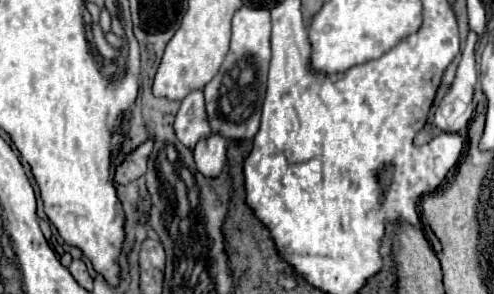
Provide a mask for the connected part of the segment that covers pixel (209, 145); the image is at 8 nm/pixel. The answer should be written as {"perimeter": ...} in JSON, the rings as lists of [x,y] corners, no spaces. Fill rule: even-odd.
{"perimeter":[[[211,131],[203,137],[195,147],[195,163],[197,169],[207,177],[217,177],[223,169],[227,155],[227,139],[219,131]]]}

